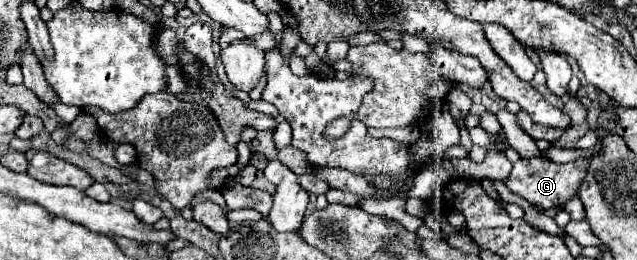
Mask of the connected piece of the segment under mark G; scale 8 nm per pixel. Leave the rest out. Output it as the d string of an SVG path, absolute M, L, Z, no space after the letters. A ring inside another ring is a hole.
M534 157L534 159L520 159L518 163L514 163L510 175L504 179L504 185L518 197L526 199L528 203L532 203L534 207L540 209L550 209L550 207L558 207L562 209L566 201L570 201L576 193L578 187L582 183L582 179L586 177L586 157L580 157L576 161L570 163L554 163L548 157Z

